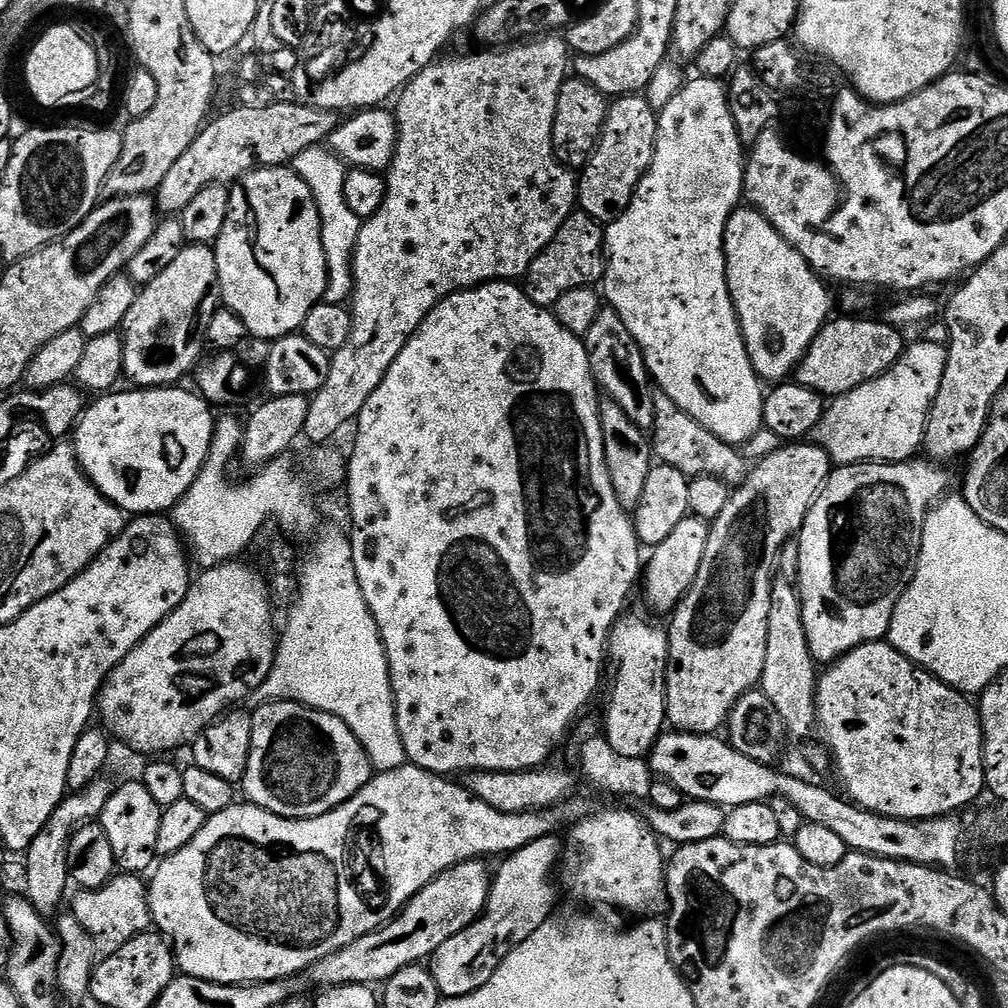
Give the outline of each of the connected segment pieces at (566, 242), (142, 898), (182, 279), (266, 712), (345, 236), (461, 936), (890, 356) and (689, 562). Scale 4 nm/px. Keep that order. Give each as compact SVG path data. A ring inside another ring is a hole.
M573 214L569 216L568 221L558 230L558 234L549 244L540 251L538 262L528 269L522 280L522 287L525 295L530 302L541 306L552 306L562 294L566 294L575 288L582 288L591 285L592 279L597 279L598 265L602 260L602 228L595 220L583 214Z
M116 874L101 888L90 888L75 893L77 896L72 908L70 908L71 915L76 916L78 922L86 930L86 934L90 934L97 953L101 957L113 956L119 948L126 946L126 942L130 942L134 937L140 936L153 927L150 906L148 905L148 890L145 881L140 880L143 879L136 874Z
M188 244L180 251L178 258L154 278L154 282L143 285L136 293L134 306L126 314L122 325L124 338L124 376L132 379L137 389L167 388L181 383L184 375L191 373L201 363L200 351L205 351L206 341L202 335L200 307L208 295L213 295L216 282L216 254L209 245Z
M295 700L262 704L252 712L250 756L242 781L244 792L248 795L245 796L247 803L256 804L262 810L284 816L287 820L309 820L345 804L351 796L358 794L358 790L368 785L369 779L370 765L366 750L342 718L316 708L307 708Z
M327 147L308 148L291 160L290 167L297 172L310 186L310 194L318 206L320 215L320 233L322 234L322 250L326 254L328 267L328 285L324 291L323 303L344 304L352 294L352 255L358 242L362 220L354 214L346 204L343 190L346 165L334 152Z
M555 835L543 836L530 842L522 850L511 853L497 872L495 869L494 879L488 889L488 905L484 907L480 917L470 926L466 926L466 930L454 934L450 942L442 942L442 946L438 946L438 950L430 958L430 971L441 997L465 996L486 986L486 982L490 982L494 970L504 961L506 954L510 954L512 948L526 942L526 938L530 938L530 934L534 934L534 930L538 930L538 926L545 924L555 913L552 911L556 908L556 884L552 881L552 871L555 868L557 871L562 860L562 844L556 839Z
M848 314L841 315L841 317L841 320L833 319L824 325L823 330L814 338L804 356L801 357L800 363L794 369L795 383L819 392L825 398L841 396L874 378L878 378L883 372L890 370L890 366L898 360L906 347L905 333L894 325L885 323L883 319L860 320L864 318L853 318Z
M686 518L674 526L674 534L666 538L666 542L655 545L651 549L652 557L647 557L642 568L642 584L644 580L644 596L648 604L656 612L671 613L676 605L684 599L688 588L700 569L700 563L706 550L709 525L697 518Z

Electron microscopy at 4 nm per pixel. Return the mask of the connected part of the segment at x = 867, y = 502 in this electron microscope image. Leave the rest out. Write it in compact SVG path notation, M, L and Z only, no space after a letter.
M913 458L904 461L902 464L878 464L875 462L845 464L837 467L824 483L823 488L816 496L816 500L810 506L810 510L804 518L804 525L801 526L798 533L796 559L794 561L794 569L796 568L794 584L800 593L802 622L806 630L806 642L810 646L810 654L813 660L821 665L828 666L839 660L847 652L854 651L858 646L875 644L887 637L888 627L892 621L896 604L900 601L900 595L903 594L905 588L908 587L908 583L912 580L916 559L920 557L920 535L922 534L924 519L928 516L928 510L933 503L939 501L949 491L948 476L940 468L943 467L939 463L929 462L924 458Z

